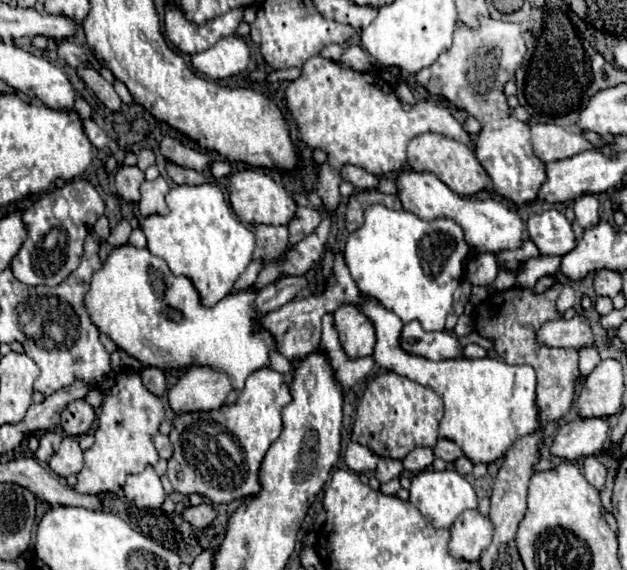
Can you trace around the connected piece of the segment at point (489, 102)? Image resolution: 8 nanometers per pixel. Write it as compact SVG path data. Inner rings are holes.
M480 17L480 29L470 31L460 25L454 33L454 45L438 57L436 63L416 73L416 81L432 95L442 95L458 109L476 117L484 127L476 143L476 159L490 175L494 189L514 201L518 207L536 199L546 181L544 163L534 155L530 127L512 117L502 87L514 77L514 71L524 59L526 47L516 23L504 23L490 17Z

